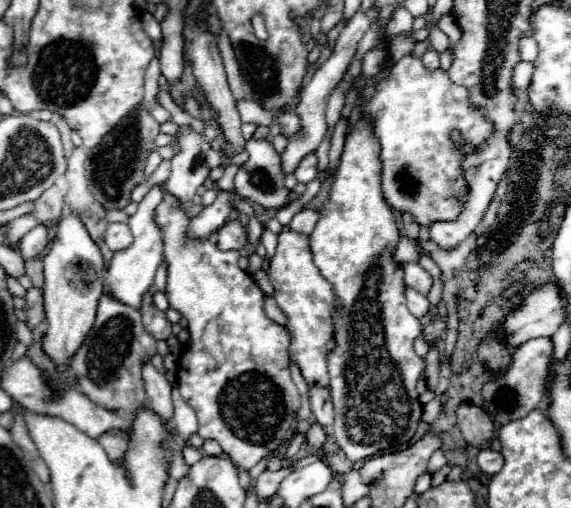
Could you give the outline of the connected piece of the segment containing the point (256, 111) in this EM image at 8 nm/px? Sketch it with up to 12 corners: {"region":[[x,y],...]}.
{"region":[[254,99],[236,103],[244,123],[272,125],[274,115],[266,113]]}

